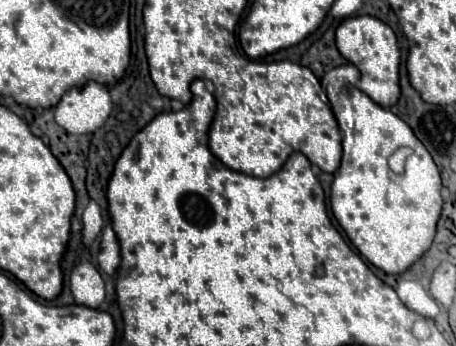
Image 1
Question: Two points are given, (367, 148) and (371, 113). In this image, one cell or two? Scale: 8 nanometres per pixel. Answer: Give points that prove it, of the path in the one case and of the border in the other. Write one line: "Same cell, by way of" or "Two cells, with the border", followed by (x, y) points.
Same cell, by way of (367, 129)

